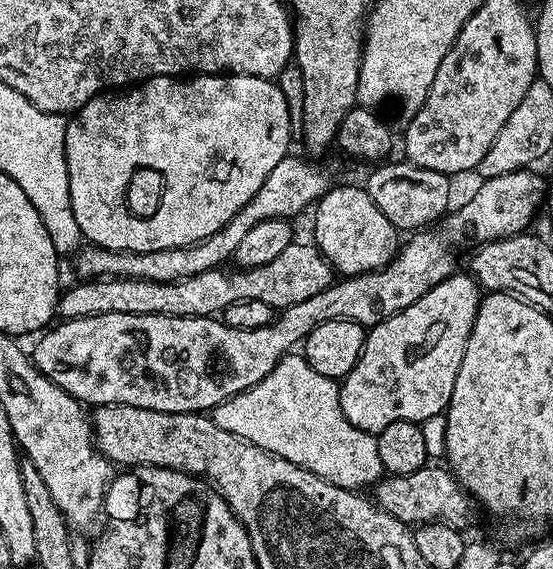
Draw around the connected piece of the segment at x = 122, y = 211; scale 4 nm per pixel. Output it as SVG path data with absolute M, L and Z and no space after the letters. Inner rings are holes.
M200 74L197 76L156 76L148 78L145 82L131 85L129 88L118 88L113 92L97 94L88 104L84 104L66 123L66 163L68 164L68 176L70 177L70 199L72 200L72 212L76 212L76 224L80 224L83 235L90 234L114 234L113 249L131 250L132 252L156 252L160 248L180 248L193 242L204 240L212 236L268 180L268 172L280 164L282 158L287 157L290 146L290 109L288 100L284 100L284 92L278 86L277 81L261 78L260 76L248 76L247 74Z

